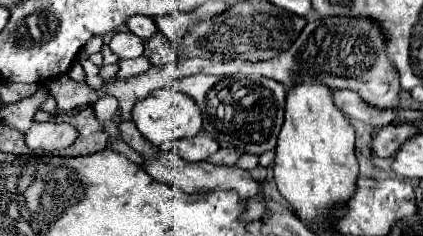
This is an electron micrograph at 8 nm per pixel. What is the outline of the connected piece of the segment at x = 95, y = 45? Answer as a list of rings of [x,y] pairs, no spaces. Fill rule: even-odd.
[[[92,37],[92,41],[88,41],[88,44],[78,54],[77,61],[82,62],[88,59],[94,51],[100,51],[100,49],[102,49],[102,37]]]

